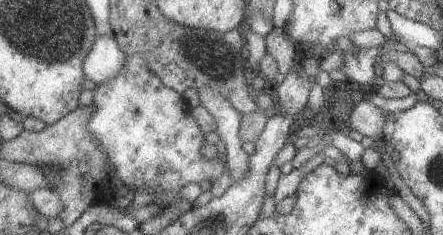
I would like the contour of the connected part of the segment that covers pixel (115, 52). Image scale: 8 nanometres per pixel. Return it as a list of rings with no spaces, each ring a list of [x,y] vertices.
[[[115,33],[97,37],[95,47],[83,66],[87,79],[100,84],[108,84],[119,77],[127,67],[127,54],[121,49]]]

